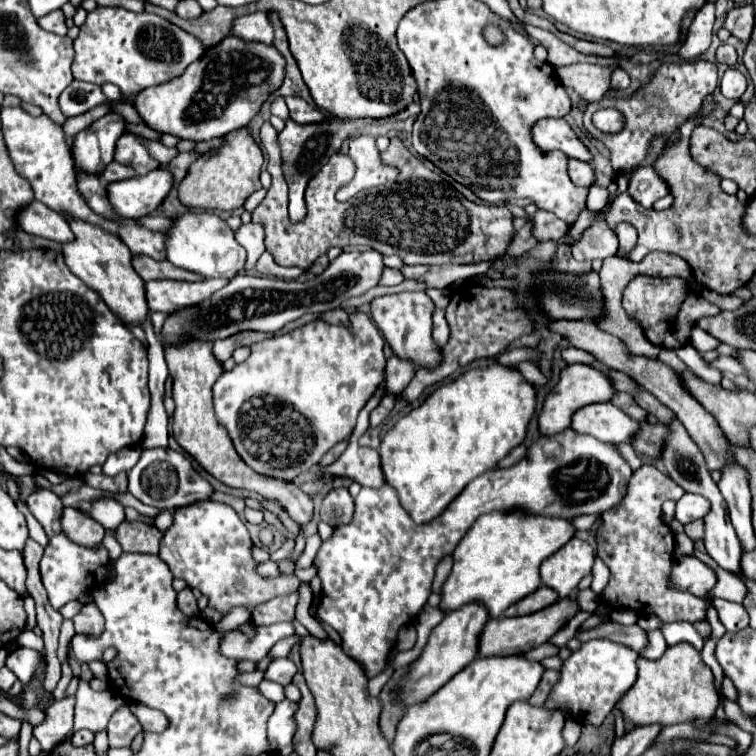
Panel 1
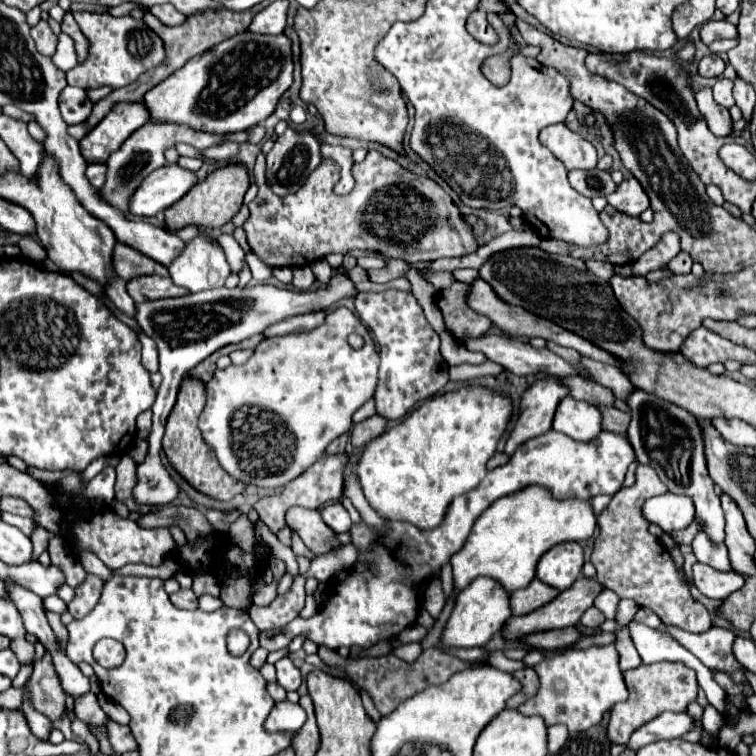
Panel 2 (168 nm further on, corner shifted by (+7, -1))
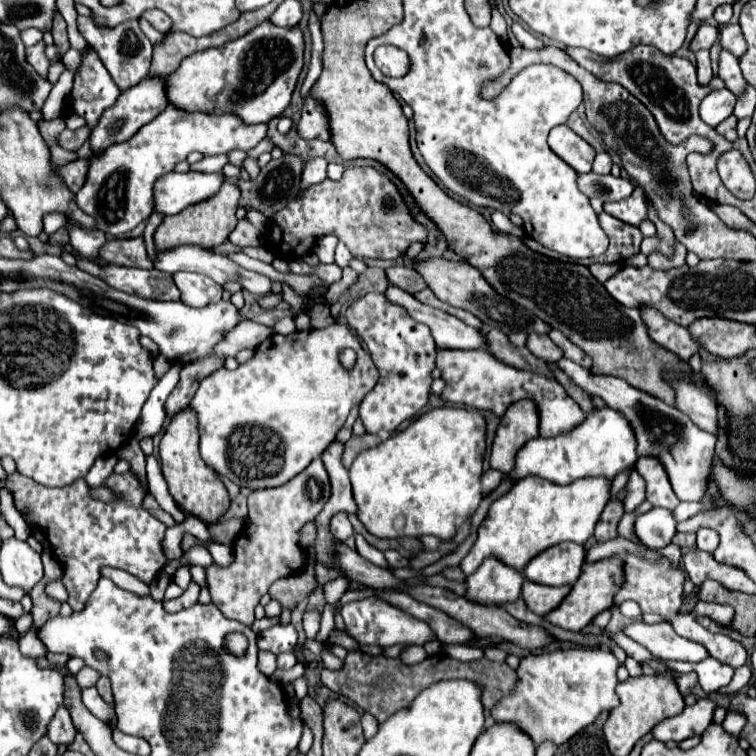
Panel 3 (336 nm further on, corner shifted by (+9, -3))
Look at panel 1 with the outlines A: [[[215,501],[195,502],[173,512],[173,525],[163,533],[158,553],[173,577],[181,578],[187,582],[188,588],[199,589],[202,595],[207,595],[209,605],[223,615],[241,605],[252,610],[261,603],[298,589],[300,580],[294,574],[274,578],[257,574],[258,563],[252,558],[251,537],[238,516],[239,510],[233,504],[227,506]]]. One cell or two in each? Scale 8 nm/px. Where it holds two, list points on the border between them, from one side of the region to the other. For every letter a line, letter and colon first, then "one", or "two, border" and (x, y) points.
A: one

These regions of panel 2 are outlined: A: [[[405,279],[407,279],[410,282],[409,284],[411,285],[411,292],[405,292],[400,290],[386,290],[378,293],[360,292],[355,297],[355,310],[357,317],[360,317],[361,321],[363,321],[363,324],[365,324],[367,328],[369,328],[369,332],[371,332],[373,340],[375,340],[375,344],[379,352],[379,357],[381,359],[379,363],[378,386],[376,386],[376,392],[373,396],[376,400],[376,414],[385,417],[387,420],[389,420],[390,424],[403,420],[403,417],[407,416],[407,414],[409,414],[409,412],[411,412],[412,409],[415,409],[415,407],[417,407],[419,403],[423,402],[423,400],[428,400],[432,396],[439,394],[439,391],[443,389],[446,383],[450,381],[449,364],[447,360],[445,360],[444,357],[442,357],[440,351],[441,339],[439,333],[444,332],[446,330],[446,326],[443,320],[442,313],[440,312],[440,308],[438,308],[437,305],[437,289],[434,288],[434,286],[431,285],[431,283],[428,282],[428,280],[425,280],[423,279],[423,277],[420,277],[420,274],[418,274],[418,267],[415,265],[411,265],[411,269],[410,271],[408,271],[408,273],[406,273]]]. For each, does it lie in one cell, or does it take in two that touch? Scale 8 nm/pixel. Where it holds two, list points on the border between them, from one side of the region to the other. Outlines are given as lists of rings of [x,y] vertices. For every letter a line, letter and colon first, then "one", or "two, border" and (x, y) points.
A: two, border (410, 292), (415, 296), (425, 319), (438, 334)

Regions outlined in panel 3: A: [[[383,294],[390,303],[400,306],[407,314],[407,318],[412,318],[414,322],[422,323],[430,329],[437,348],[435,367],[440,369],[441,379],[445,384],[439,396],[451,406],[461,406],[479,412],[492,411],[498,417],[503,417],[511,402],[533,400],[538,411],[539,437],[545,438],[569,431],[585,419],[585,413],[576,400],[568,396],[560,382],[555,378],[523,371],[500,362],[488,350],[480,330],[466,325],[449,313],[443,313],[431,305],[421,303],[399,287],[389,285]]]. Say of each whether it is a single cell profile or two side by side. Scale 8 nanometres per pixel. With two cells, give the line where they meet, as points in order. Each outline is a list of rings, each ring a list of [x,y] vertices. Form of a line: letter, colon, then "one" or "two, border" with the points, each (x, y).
A: two, border (437, 348), (462, 348), (487, 348)

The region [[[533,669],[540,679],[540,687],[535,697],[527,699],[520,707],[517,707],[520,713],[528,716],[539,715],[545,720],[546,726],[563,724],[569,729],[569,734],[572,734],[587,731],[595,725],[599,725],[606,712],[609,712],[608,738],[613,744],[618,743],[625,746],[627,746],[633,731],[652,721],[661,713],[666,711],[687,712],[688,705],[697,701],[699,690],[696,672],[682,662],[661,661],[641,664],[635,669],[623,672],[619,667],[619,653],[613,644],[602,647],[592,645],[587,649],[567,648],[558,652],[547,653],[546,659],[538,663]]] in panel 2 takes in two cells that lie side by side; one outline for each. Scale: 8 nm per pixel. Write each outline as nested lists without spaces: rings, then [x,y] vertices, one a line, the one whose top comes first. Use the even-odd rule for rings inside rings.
[[[613,644],[547,653],[546,659],[533,669],[540,679],[538,693],[517,707],[518,711],[528,716],[543,717],[546,726],[563,724],[569,729],[569,734],[599,725],[606,712],[610,713],[614,705],[629,697],[623,671],[619,667],[619,653]]]
[[[661,661],[641,664],[635,669],[624,671],[623,676],[629,697],[611,709],[607,735],[613,744],[627,746],[630,735],[641,725],[652,721],[666,711],[687,712],[688,705],[697,701],[699,686],[696,672],[682,662]]]

